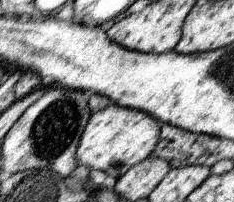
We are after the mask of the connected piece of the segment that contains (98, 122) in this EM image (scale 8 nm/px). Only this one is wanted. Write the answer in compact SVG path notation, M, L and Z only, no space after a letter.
M111 103L90 115L76 152L78 165L105 172L109 181L119 179L131 167L152 156L159 144L161 129L162 124L147 113Z

